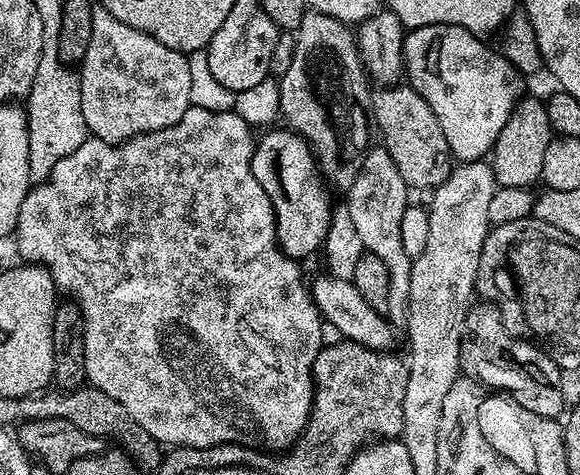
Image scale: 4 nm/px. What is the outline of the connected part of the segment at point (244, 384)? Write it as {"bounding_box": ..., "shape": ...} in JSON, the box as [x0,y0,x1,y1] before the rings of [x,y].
{"bounding_box":[16,106,324,452],"shape":[[[191,106],[189,110],[184,112],[184,116],[180,116],[180,120],[176,124],[172,124],[168,128],[160,128],[147,134],[141,134],[120,144],[108,144],[104,140],[90,136],[87,137],[84,144],[80,144],[80,148],[76,148],[76,152],[72,152],[72,156],[64,156],[64,160],[60,160],[60,164],[56,164],[56,168],[52,168],[52,172],[47,176],[45,182],[31,185],[29,192],[24,196],[24,204],[20,204],[20,216],[16,227],[18,254],[22,257],[19,259],[26,264],[37,264],[46,267],[50,271],[55,287],[63,295],[69,296],[73,301],[77,302],[78,307],[82,310],[84,364],[86,365],[87,383],[97,388],[100,392],[108,392],[108,396],[112,396],[112,400],[118,401],[119,404],[124,404],[124,408],[128,411],[128,416],[132,416],[132,420],[136,420],[136,424],[140,424],[140,428],[144,428],[144,432],[148,432],[148,436],[152,436],[166,448],[176,446],[212,448],[216,444],[231,442],[232,444],[257,448],[262,452],[278,452],[283,448],[293,446],[298,437],[302,435],[302,429],[305,428],[306,421],[310,418],[310,409],[314,403],[314,361],[323,348],[320,340],[320,328],[324,319],[313,302],[307,279],[302,279],[302,270],[298,267],[301,265],[295,259],[288,257],[278,247],[278,233],[276,232],[272,200],[268,200],[268,192],[264,192],[264,188],[260,188],[260,180],[256,180],[256,176],[252,176],[252,156],[254,155],[256,138],[255,135],[252,136],[250,134],[253,134],[252,127],[240,115],[234,113],[233,110],[212,112],[208,108]]]}

